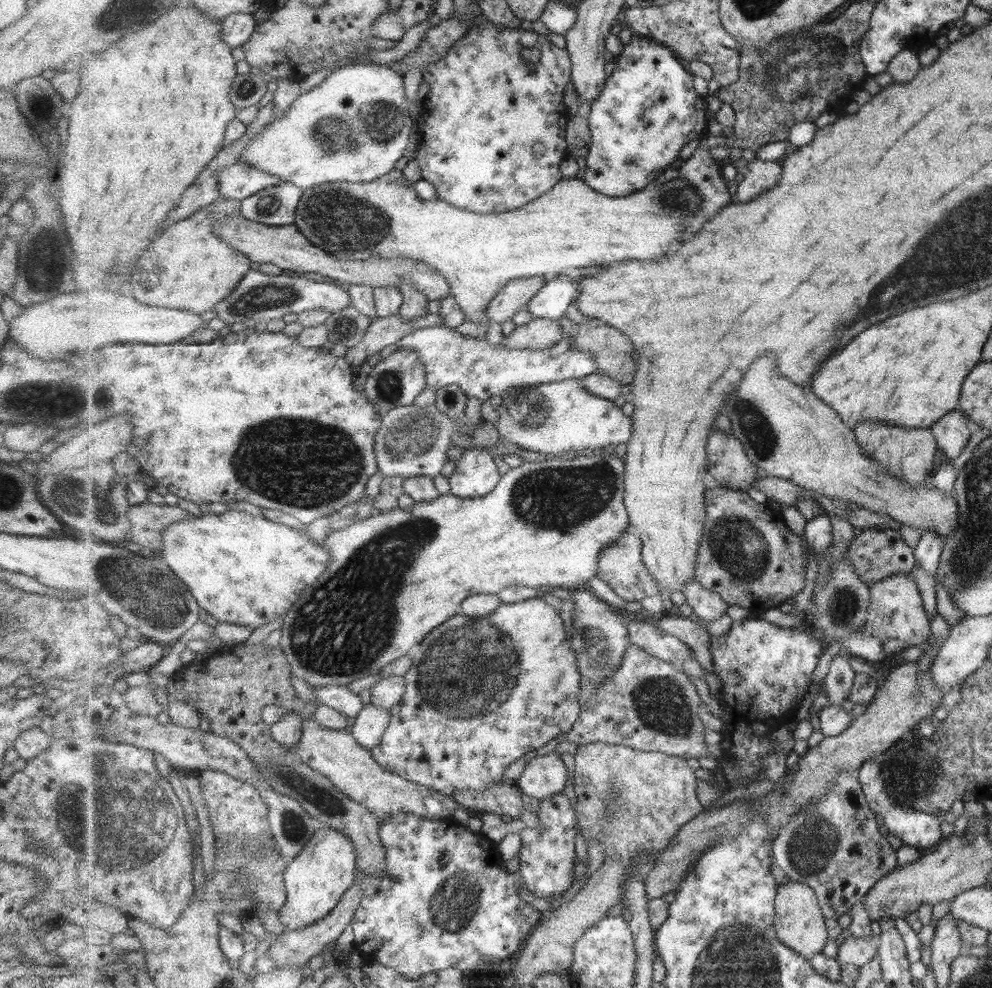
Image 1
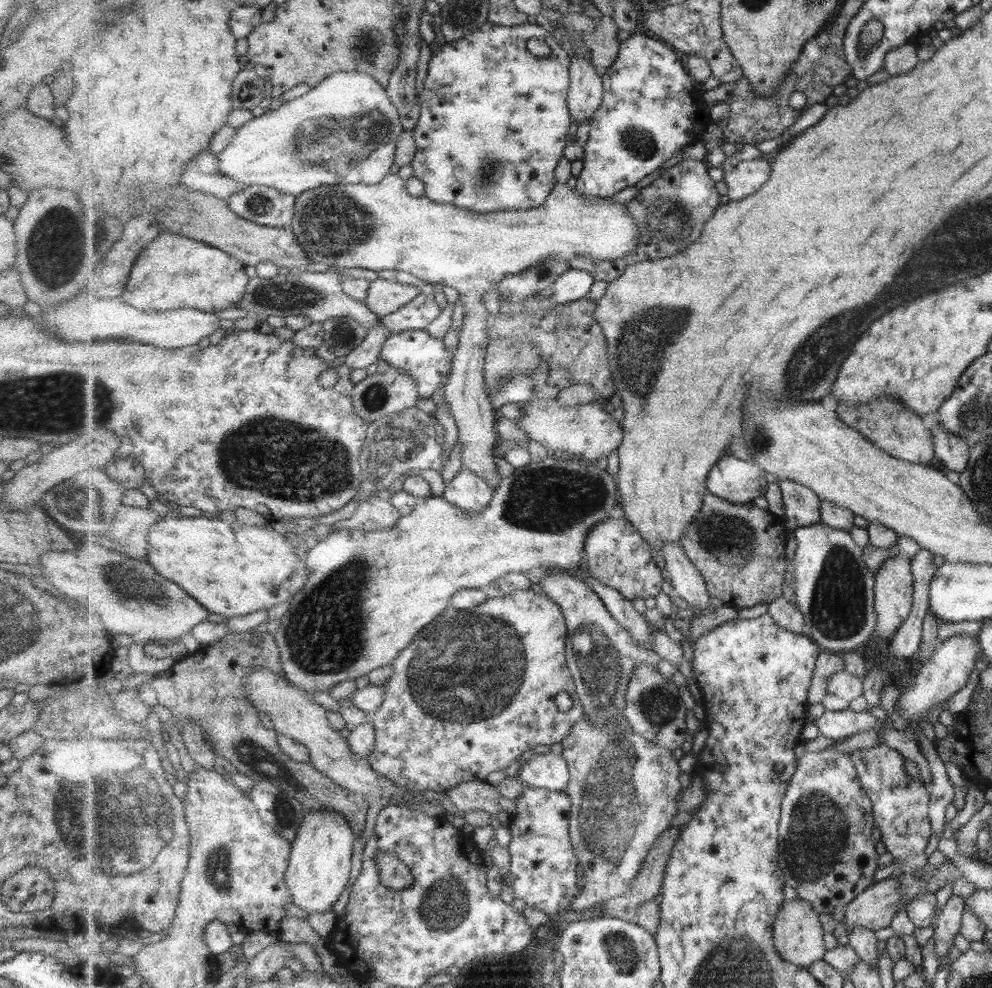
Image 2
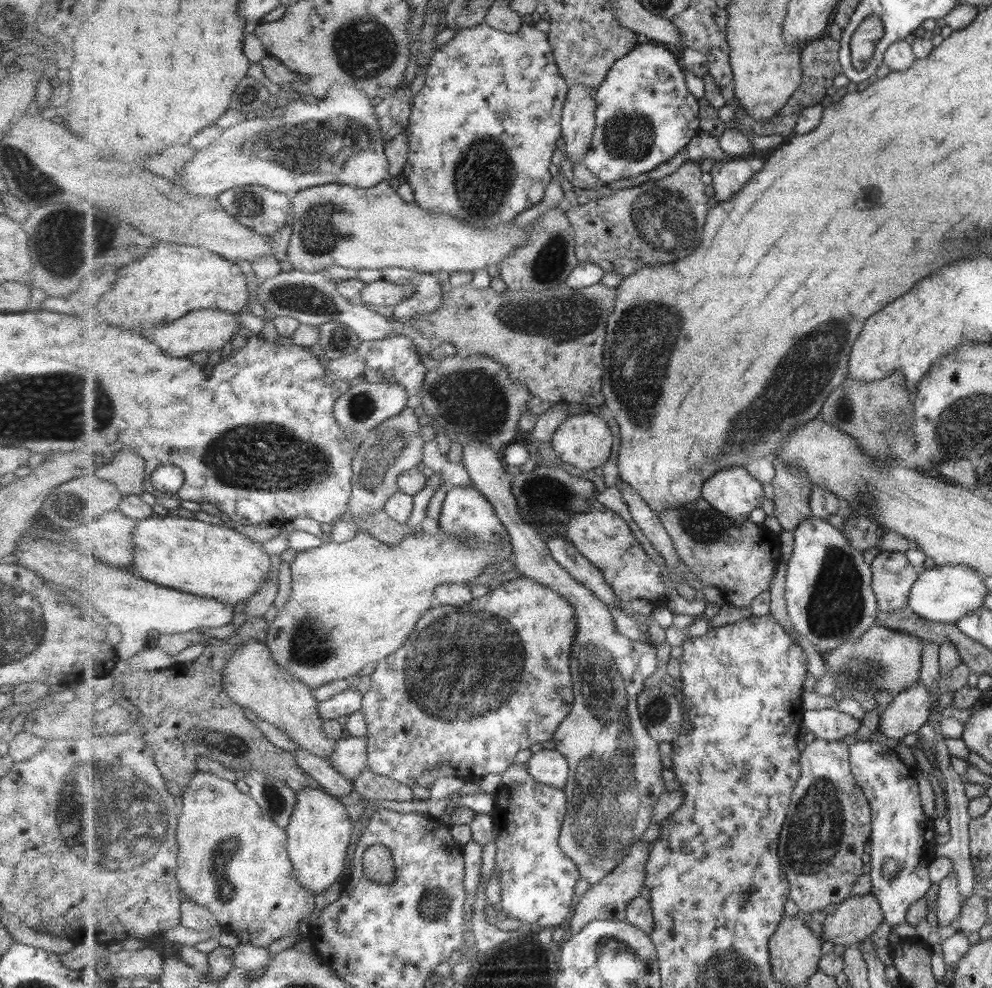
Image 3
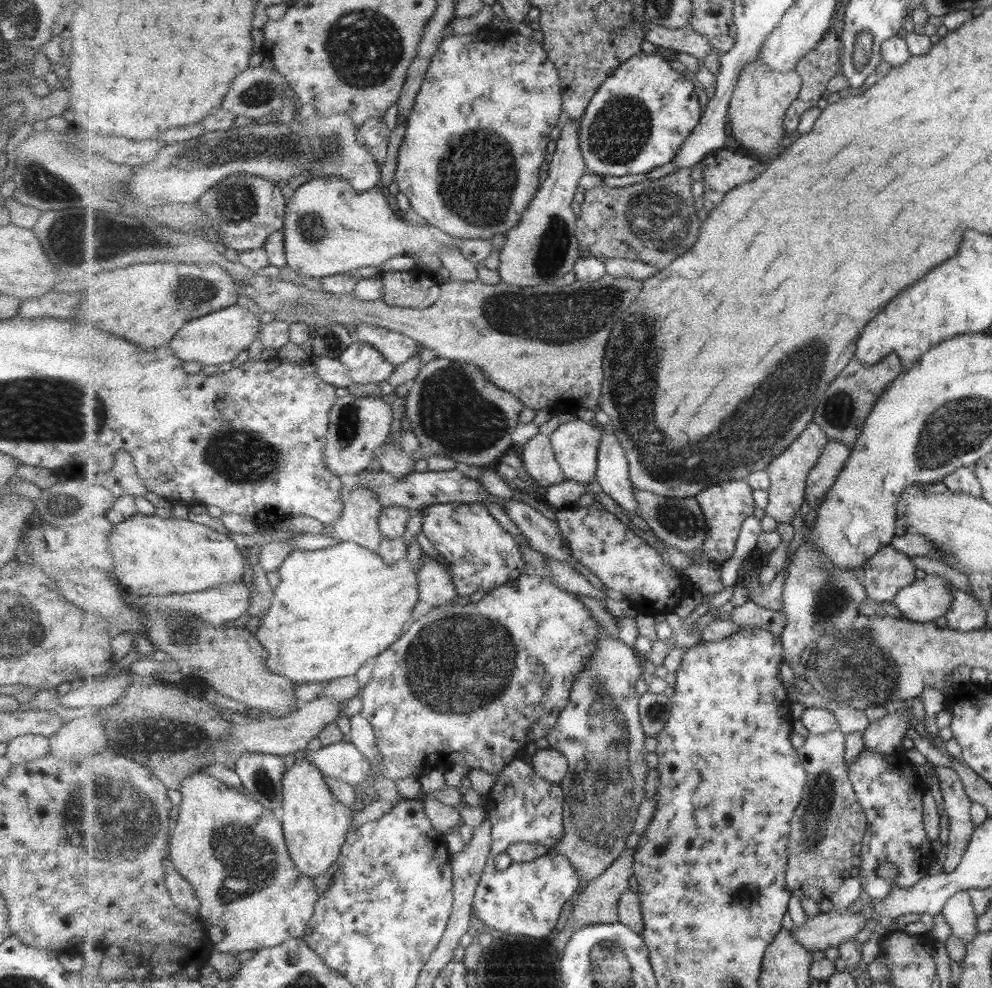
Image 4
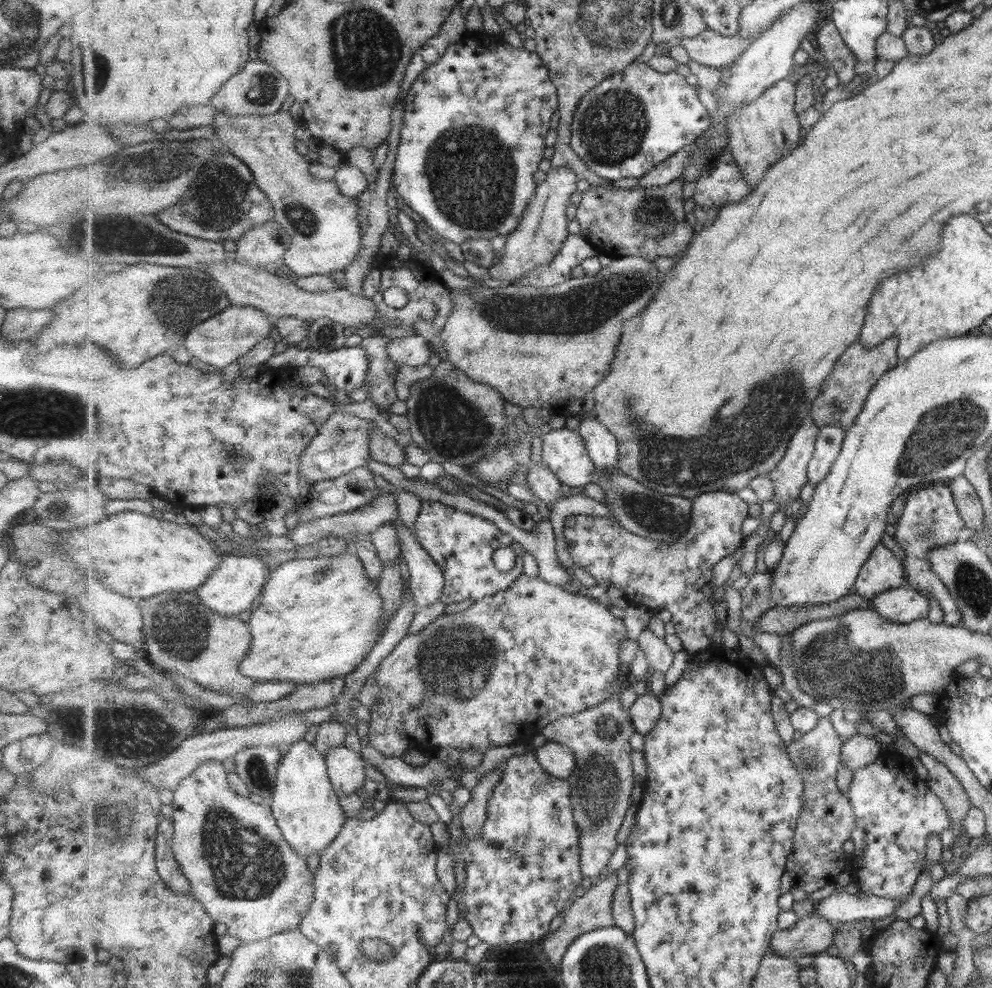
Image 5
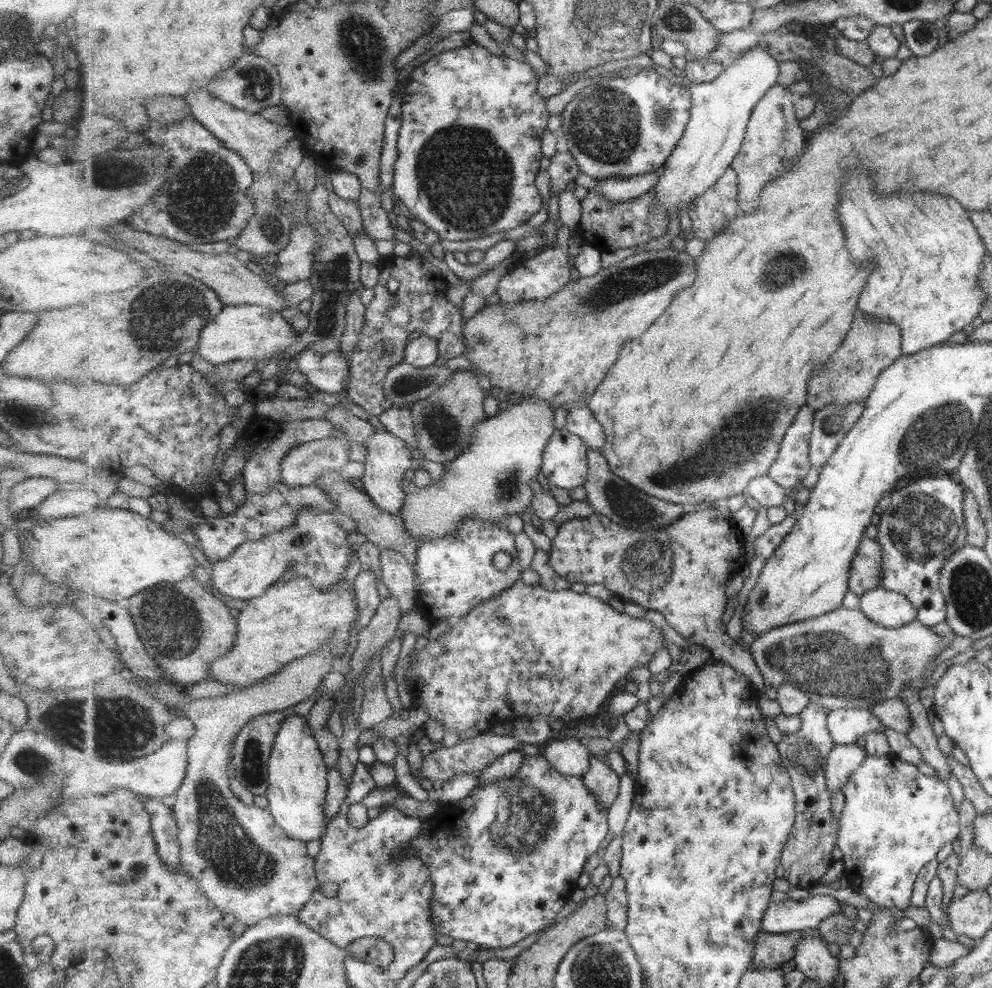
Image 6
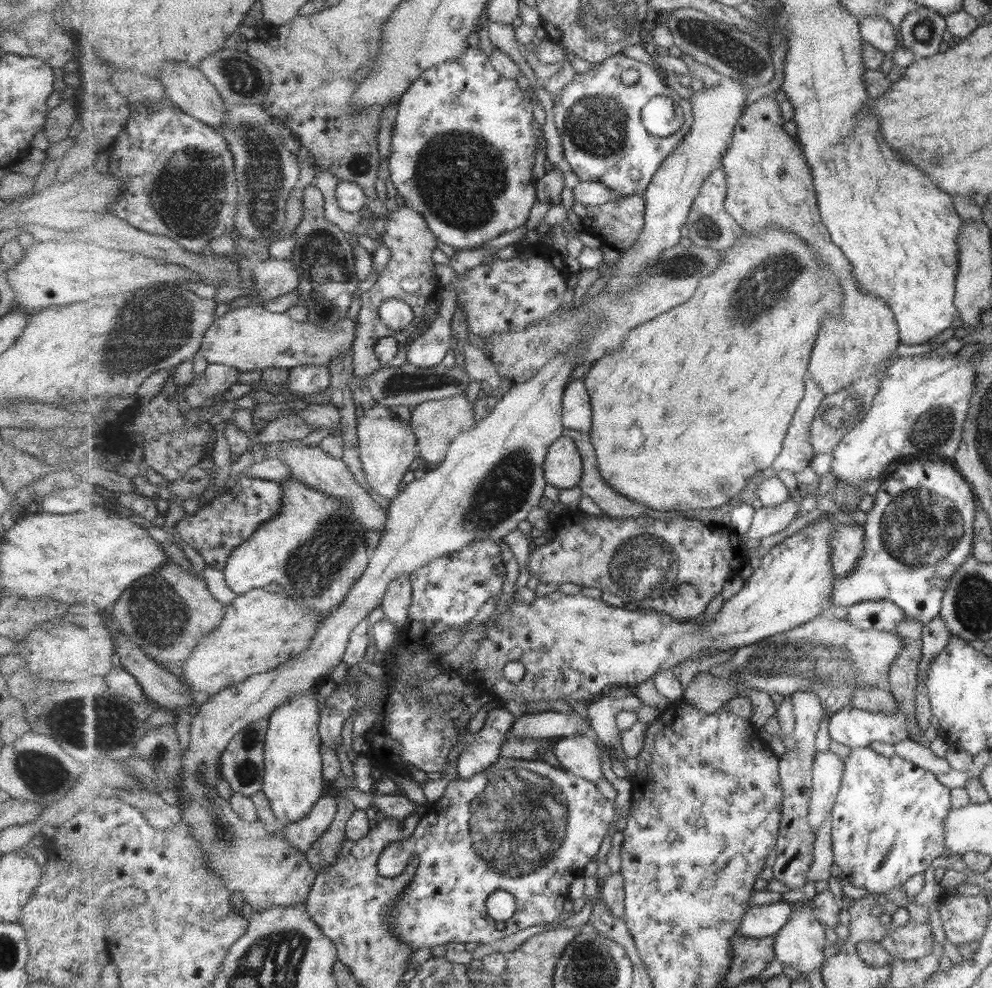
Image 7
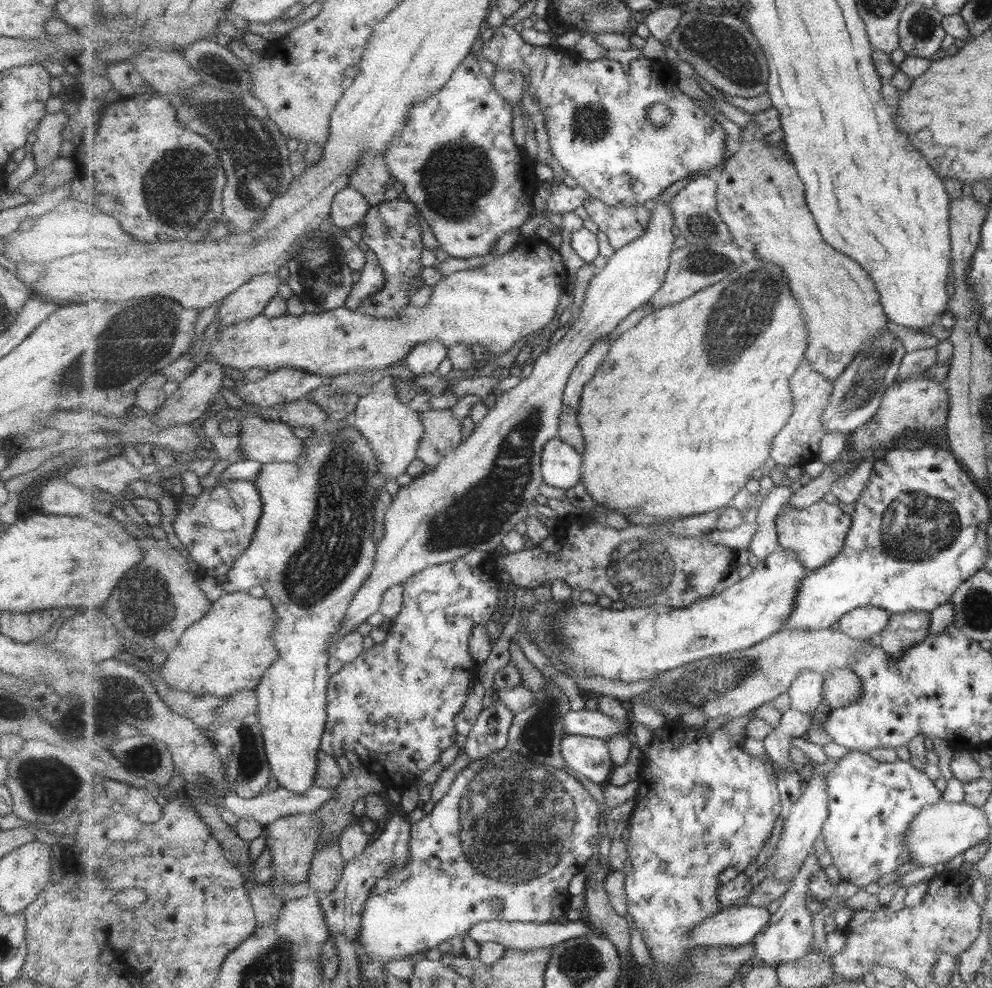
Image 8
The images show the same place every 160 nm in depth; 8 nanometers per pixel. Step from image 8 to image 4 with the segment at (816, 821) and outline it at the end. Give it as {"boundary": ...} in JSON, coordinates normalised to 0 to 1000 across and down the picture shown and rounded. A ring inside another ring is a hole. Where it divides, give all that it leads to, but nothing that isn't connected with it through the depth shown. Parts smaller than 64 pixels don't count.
{"boundary":[[[893,722],[891,727],[886,727],[877,732],[871,741],[872,757],[897,765],[902,759],[913,754],[912,740],[917,736],[912,724],[912,722],[908,724]]]}

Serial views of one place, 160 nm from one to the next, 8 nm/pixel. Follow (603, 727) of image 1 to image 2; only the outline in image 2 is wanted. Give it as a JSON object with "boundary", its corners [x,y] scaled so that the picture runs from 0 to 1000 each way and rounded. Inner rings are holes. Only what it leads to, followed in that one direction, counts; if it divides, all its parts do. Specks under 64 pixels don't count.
{"boundary":[[[645,672],[636,685],[632,700],[633,712],[629,724],[642,743],[676,759],[686,757],[689,751],[698,748],[693,742],[693,715],[689,705],[684,704],[684,695],[668,686],[661,672]]]}

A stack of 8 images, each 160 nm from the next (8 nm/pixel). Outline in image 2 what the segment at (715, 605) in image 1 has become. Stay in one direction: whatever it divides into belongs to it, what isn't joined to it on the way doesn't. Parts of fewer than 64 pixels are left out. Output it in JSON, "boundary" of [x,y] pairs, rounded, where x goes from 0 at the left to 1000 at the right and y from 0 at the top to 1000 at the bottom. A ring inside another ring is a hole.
{"boundary":[[[672,550],[668,557],[668,565],[680,603],[685,603],[695,613],[701,613],[713,620],[719,603],[713,596],[711,585],[692,563],[688,553]]]}

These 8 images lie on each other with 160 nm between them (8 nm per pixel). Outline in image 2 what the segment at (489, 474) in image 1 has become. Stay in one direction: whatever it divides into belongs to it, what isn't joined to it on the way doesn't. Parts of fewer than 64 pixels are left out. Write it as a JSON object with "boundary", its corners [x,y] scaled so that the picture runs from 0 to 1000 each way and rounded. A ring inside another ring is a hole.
{"boundary":[[[466,473],[463,479],[450,490],[446,500],[459,512],[478,520],[489,516],[498,504],[500,497],[490,484],[483,484],[476,476]]]}

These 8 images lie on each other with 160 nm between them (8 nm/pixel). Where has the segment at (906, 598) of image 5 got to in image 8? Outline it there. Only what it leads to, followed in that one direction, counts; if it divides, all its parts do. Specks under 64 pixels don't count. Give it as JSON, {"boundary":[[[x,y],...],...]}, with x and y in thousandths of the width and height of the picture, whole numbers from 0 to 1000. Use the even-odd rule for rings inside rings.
{"boundary":[[[879,612],[867,614],[858,620],[852,621],[846,629],[846,636],[860,646],[869,648],[883,647],[884,642],[896,632],[897,623],[897,619]]]}

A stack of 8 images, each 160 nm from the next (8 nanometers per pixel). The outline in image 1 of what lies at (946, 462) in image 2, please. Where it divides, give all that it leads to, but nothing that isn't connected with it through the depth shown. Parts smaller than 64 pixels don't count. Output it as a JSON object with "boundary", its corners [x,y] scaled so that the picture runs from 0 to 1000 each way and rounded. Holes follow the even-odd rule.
{"boundary":[[[965,413],[946,423],[936,433],[954,464],[965,464],[980,436],[976,423]]]}

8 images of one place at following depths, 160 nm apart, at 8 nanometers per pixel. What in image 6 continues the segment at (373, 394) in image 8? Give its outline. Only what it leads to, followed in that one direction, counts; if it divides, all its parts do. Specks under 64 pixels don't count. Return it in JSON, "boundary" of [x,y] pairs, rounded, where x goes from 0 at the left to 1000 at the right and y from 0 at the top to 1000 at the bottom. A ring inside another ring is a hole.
{"boundary":[[[379,435],[369,447],[371,459],[367,468],[368,479],[365,487],[370,500],[376,503],[377,509],[392,520],[403,520],[408,511],[410,498],[407,496],[408,478],[414,474],[414,462],[410,449],[389,435]]]}

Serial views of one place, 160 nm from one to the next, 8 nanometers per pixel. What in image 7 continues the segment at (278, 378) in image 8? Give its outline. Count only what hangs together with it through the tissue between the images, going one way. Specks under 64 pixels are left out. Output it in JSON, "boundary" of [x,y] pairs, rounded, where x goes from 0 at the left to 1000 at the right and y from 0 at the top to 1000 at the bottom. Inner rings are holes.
{"boundary":[[[309,368],[291,374],[288,391],[301,400],[313,400],[330,395],[334,389],[334,377],[330,370]]]}

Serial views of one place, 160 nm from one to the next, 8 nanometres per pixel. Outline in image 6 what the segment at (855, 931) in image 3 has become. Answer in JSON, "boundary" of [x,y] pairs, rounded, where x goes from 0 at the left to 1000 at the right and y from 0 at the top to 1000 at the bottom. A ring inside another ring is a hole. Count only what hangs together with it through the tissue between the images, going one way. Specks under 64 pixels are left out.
{"boundary":[[[809,940],[790,944],[768,942],[764,945],[758,980],[765,982],[787,980],[789,975],[800,970],[802,957],[809,948],[831,950],[825,940]]]}

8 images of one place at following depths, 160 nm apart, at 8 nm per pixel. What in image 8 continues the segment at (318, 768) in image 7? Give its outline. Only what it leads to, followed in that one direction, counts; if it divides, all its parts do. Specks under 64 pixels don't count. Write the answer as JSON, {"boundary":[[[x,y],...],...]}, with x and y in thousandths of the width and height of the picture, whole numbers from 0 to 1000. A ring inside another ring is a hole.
{"boundary":[[[356,427],[341,436],[332,435],[330,432],[318,434],[314,441],[307,444],[306,449],[308,450],[309,460],[305,461],[300,469],[274,468],[265,471],[264,479],[261,479],[262,483],[257,487],[260,495],[263,496],[265,520],[261,525],[260,535],[256,540],[256,549],[247,557],[245,563],[237,568],[236,576],[225,583],[223,587],[229,600],[245,599],[256,593],[263,593],[268,598],[267,603],[276,611],[277,618],[281,619],[281,632],[276,636],[276,641],[274,642],[277,656],[280,658],[280,667],[272,674],[263,692],[258,695],[259,700],[261,700],[261,723],[259,724],[262,727],[266,745],[268,772],[273,774],[274,785],[279,789],[281,796],[290,798],[298,803],[308,804],[318,795],[318,786],[321,783],[321,761],[325,757],[325,749],[331,730],[330,698],[333,695],[333,687],[335,686],[331,678],[331,670],[333,669],[331,656],[343,639],[343,634],[350,624],[350,618],[353,617],[357,603],[369,592],[370,586],[374,584],[374,579],[377,577],[381,553],[380,550],[376,549],[376,538],[378,538],[378,522],[376,522],[376,518],[378,518],[380,500],[382,500],[382,496],[388,494],[390,486],[383,479],[383,466],[380,464],[376,453],[374,453],[371,443],[368,443],[362,437],[362,434],[356,431]]]}

